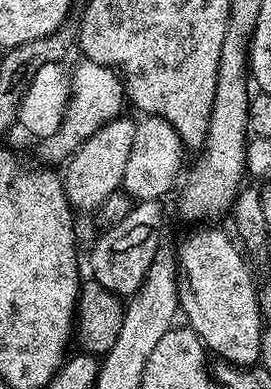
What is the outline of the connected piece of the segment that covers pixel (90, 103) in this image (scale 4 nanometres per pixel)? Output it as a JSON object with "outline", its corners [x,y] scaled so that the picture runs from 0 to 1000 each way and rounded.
{"outline":[[[295,154],[280,172],[262,172],[262,242],[251,272],[240,278],[225,324],[177,355],[144,357],[151,419],[207,422],[192,416],[247,419],[251,409],[280,393],[299,375],[362,329],[376,329],[384,314],[402,314],[446,301],[454,272],[465,272],[454,208],[406,170],[347,165],[321,154]]]}

